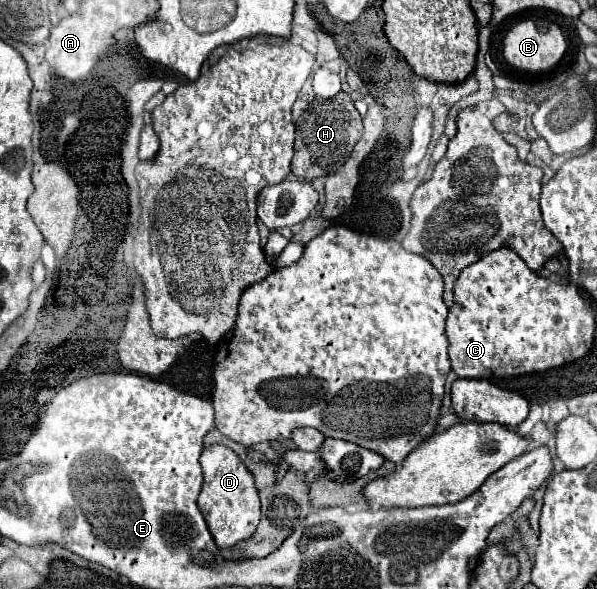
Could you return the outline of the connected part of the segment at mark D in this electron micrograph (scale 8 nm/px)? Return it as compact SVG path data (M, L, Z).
M208 446L200 456L204 470L204 484L198 496L198 508L212 532L218 548L230 548L240 540L254 534L260 522L260 498L254 486L252 472L242 464L242 460L226 446Z

